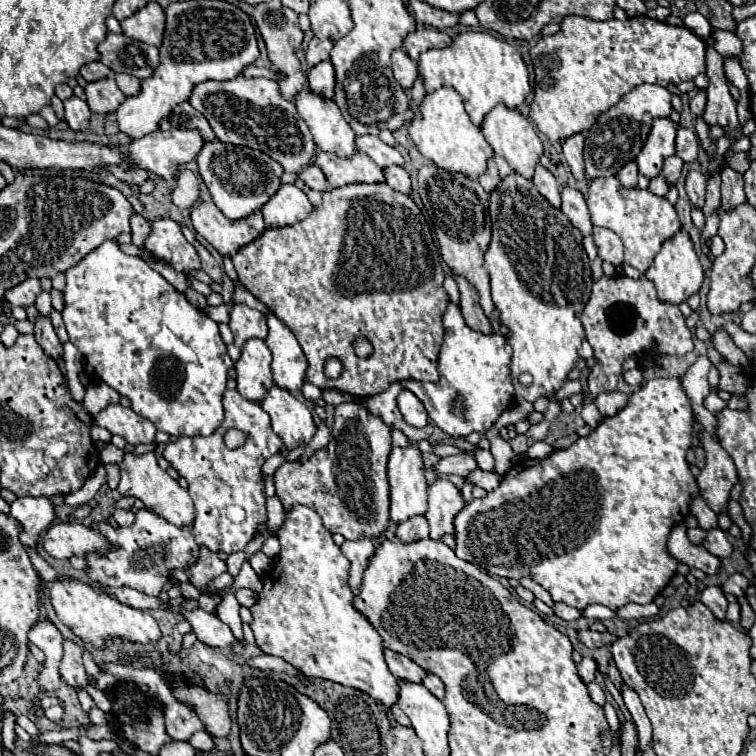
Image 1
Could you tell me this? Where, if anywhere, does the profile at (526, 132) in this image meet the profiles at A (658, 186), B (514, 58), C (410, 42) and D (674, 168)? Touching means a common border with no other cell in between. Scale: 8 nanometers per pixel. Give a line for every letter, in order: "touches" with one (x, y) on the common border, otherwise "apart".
A: apart
B: touches (494, 106)
C: apart
D: apart

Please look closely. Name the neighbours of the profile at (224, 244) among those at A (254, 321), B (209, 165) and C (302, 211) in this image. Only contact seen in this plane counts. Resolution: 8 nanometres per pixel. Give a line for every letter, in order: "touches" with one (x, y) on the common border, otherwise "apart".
A: apart
B: touches (231, 217)
C: touches (263, 218)

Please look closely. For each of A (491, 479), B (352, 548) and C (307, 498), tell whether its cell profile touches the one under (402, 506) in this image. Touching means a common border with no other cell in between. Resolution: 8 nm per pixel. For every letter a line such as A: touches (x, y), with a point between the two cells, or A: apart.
A: apart
B: apart
C: touches (388, 483)

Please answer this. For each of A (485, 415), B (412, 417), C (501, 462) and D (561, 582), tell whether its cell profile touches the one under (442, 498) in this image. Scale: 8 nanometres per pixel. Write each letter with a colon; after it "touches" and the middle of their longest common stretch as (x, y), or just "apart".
A: apart
B: apart
C: apart
D: touches (454, 518)

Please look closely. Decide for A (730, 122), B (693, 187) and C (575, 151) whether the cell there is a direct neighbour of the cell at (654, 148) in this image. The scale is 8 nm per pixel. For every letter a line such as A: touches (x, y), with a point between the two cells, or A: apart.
A: apart
B: apart
C: apart

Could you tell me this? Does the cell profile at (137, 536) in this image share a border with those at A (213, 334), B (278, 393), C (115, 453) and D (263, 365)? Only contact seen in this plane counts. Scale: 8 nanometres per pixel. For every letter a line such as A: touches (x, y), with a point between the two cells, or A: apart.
A: touches (216, 428)
B: touches (271, 425)
C: apart
D: touches (246, 397)

